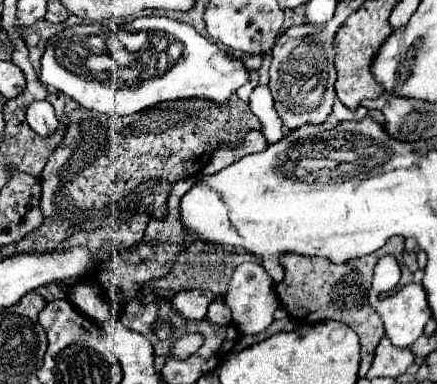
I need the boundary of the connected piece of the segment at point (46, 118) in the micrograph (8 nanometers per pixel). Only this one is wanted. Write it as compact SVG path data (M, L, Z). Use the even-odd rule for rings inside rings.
M35 100L27 108L27 122L39 136L49 136L57 130L57 118L53 112L53 106L47 100Z

